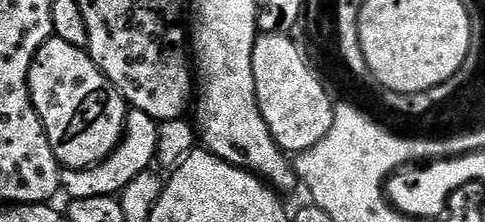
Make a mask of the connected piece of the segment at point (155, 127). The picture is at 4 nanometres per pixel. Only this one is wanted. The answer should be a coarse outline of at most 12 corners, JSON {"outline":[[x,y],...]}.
{"outline":[[131,109],[101,163],[63,169],[71,201],[119,197],[156,164],[160,122]]}

